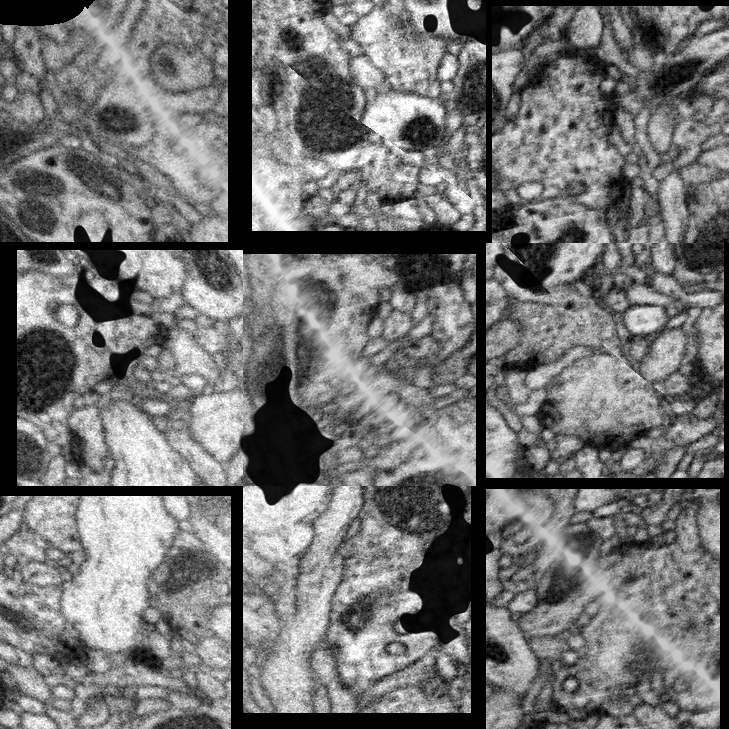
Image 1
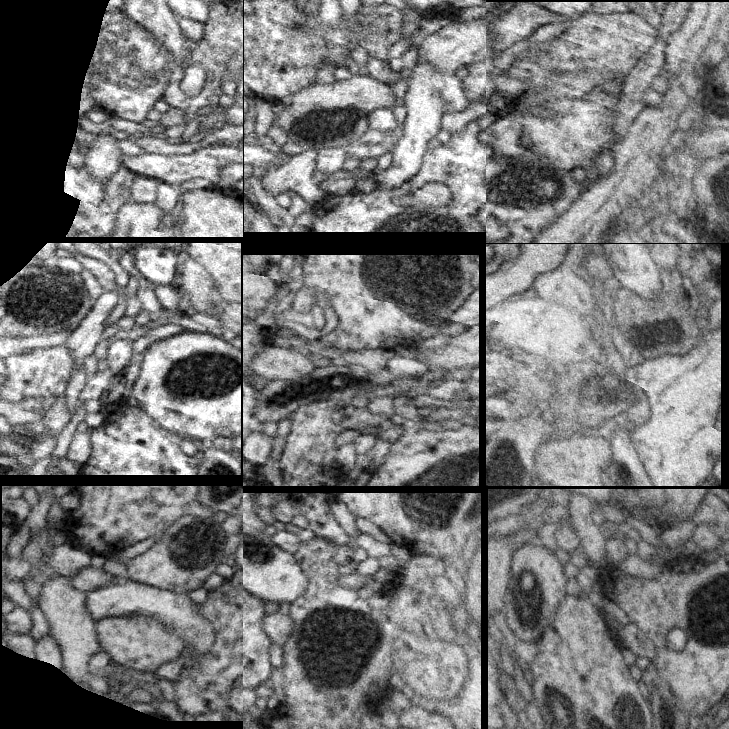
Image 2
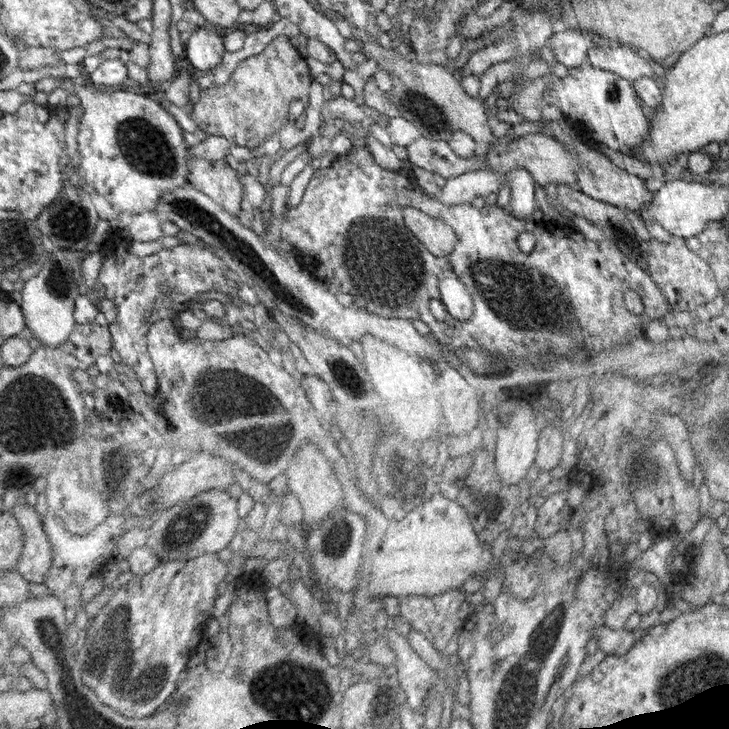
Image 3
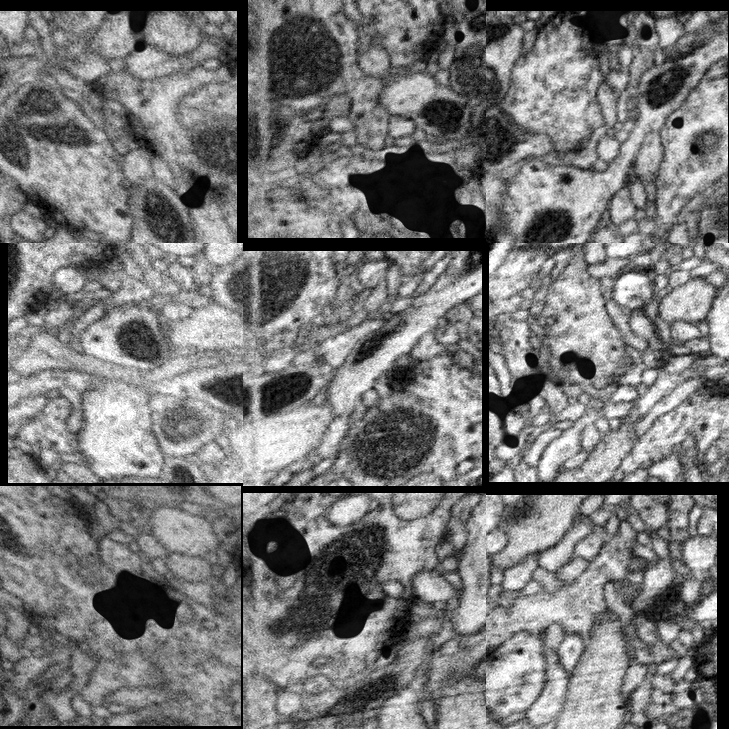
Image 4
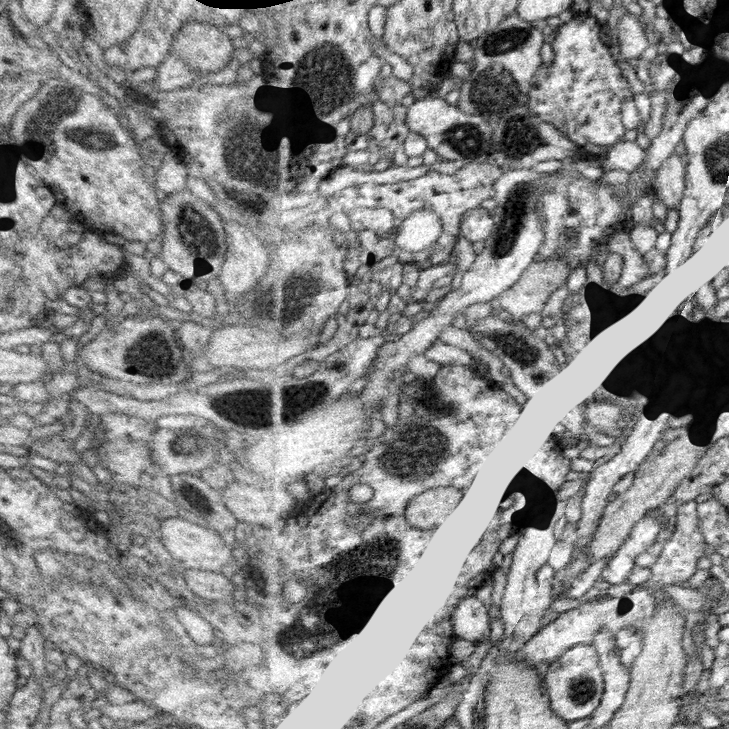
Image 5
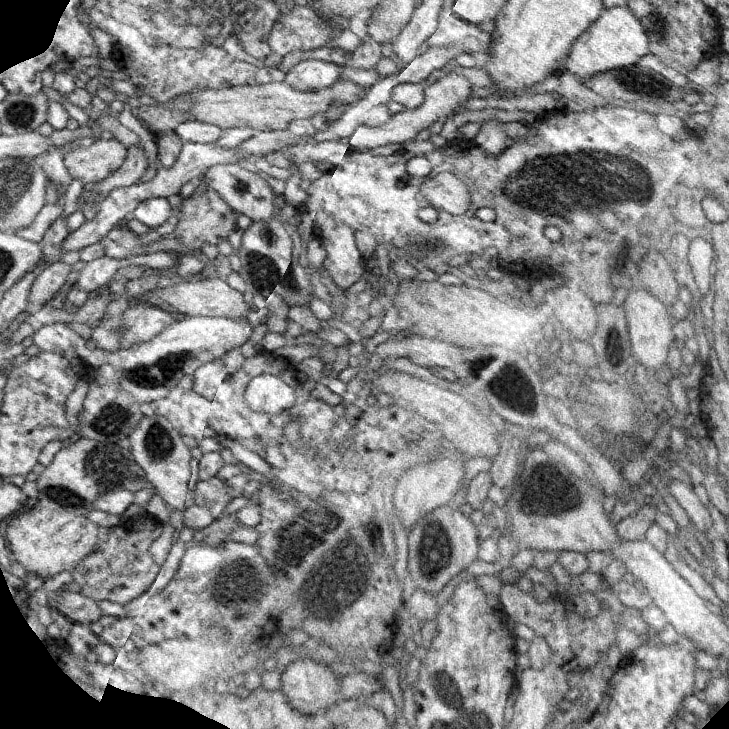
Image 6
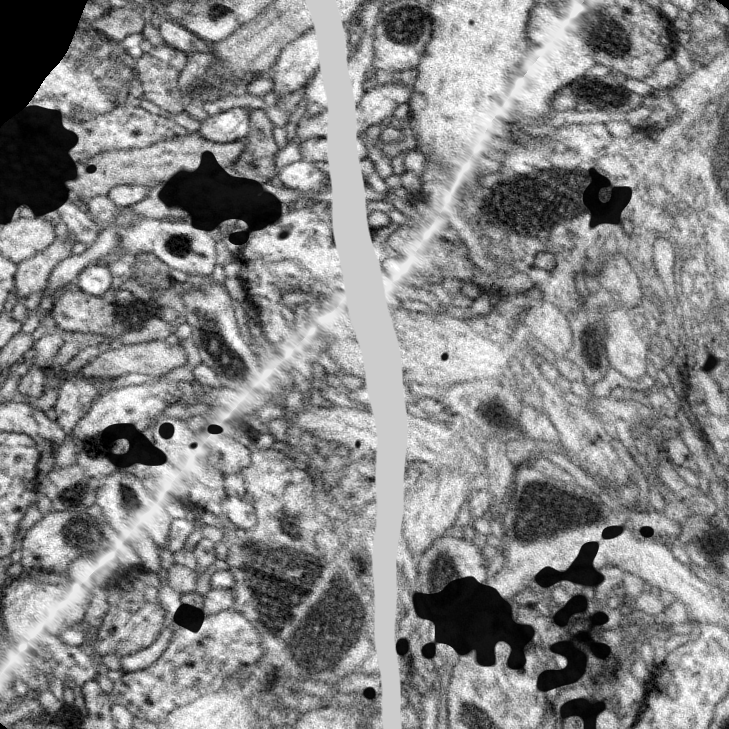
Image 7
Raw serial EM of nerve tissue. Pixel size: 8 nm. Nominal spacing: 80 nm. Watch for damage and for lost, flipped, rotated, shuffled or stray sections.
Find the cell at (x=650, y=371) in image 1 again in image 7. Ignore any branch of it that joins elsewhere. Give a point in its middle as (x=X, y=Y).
(x=17, y=239)

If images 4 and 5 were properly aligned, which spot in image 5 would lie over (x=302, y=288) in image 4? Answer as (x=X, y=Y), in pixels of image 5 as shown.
(x=323, y=295)

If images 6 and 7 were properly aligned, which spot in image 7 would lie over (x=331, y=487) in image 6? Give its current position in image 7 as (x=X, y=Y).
(x=306, y=538)

